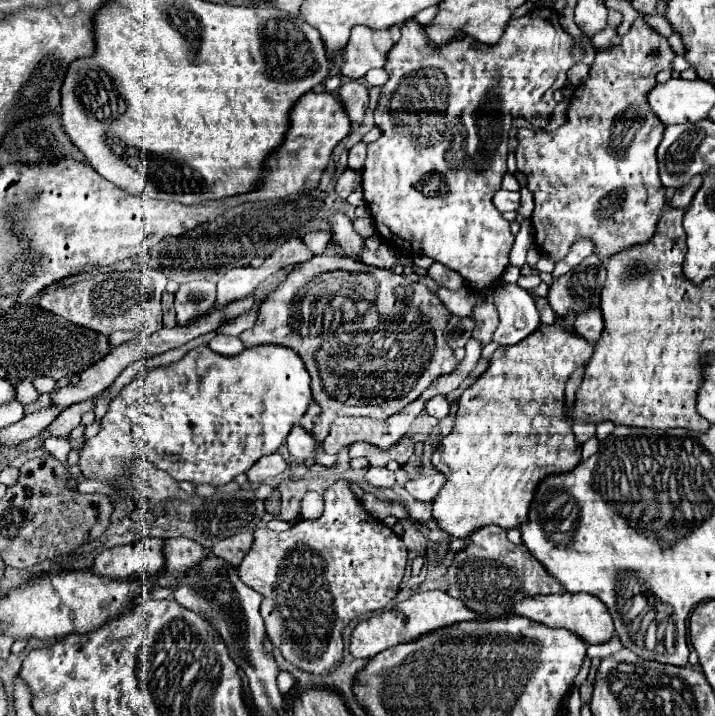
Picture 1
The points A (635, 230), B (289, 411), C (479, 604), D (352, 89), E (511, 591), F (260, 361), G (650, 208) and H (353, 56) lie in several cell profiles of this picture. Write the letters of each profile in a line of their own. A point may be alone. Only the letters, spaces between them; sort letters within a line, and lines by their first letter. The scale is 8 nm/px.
A G
B F
C E
D
H

